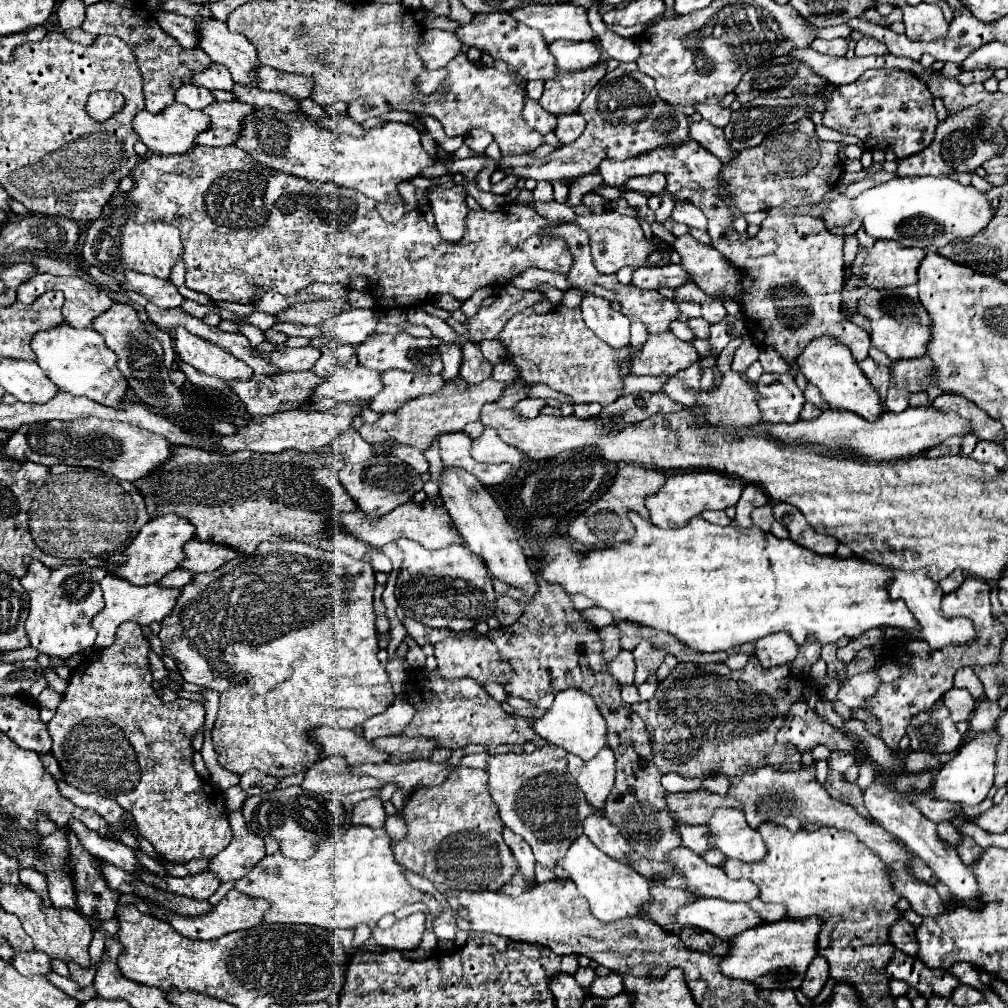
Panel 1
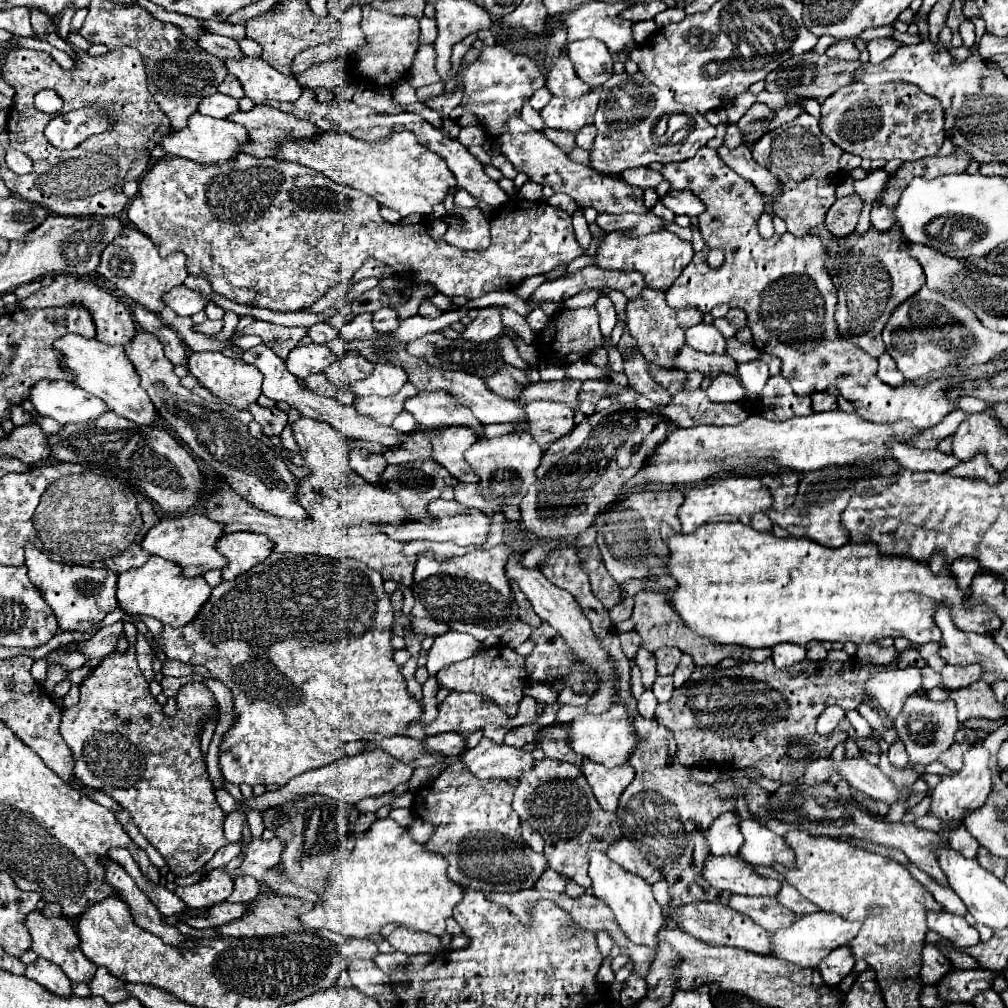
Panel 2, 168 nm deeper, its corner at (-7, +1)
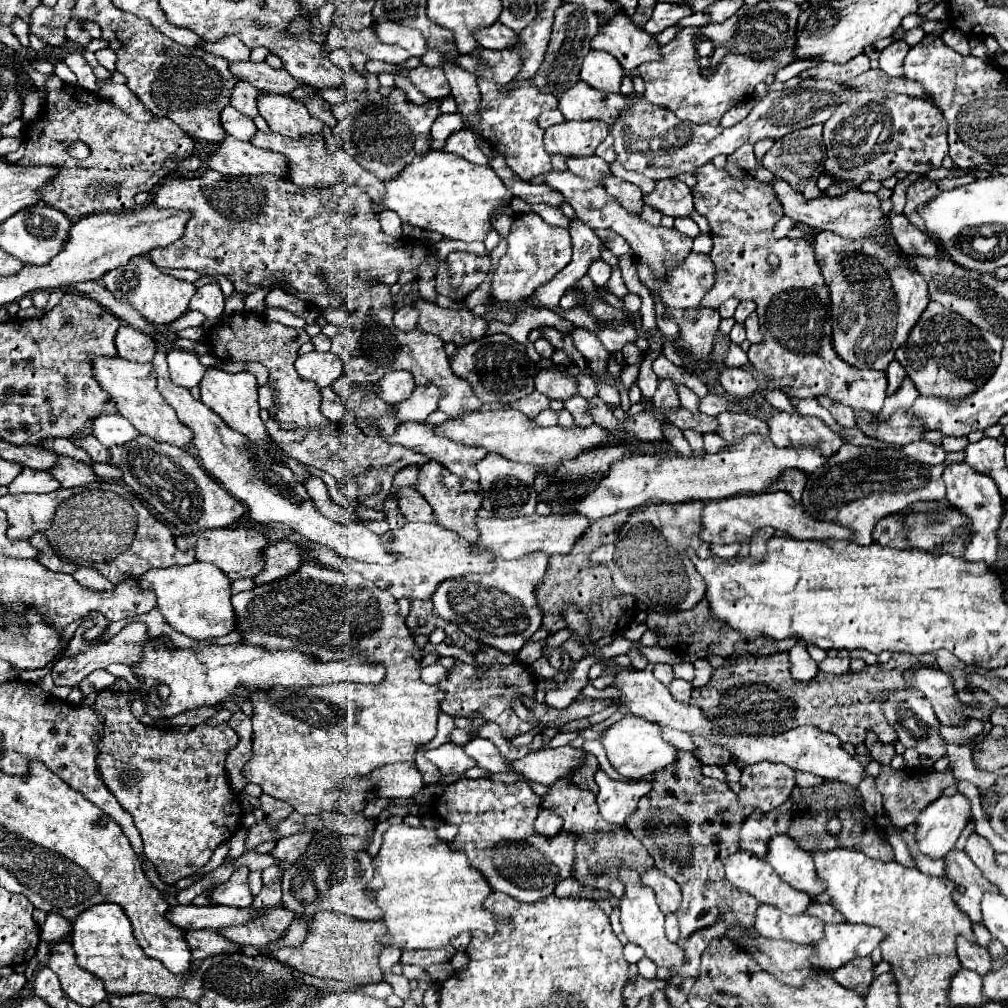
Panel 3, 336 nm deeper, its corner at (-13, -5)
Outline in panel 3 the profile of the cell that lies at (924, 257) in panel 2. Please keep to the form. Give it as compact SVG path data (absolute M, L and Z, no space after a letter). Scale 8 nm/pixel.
M890 213L890 225L896 243L908 257L940 257L940 251L932 239L914 227L904 215Z

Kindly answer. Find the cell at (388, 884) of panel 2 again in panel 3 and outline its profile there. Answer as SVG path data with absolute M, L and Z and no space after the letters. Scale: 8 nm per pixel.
M406 823L390 825L382 835L382 847L372 859L374 877L366 885L366 893L382 909L382 923L386 925L386 937L382 937L384 947L398 949L436 949L450 941L450 937L460 931L480 929L488 935L496 931L496 919L482 909L484 899L492 893L486 879L468 865L462 853L450 851L448 843L440 841L432 829L410 827Z

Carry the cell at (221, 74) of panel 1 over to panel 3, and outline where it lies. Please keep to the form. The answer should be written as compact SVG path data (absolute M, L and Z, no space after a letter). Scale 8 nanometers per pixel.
M238 81L238 85L234 87L234 93L230 97L230 105L248 117L256 117L258 115L256 95L258 95L256 87L250 87L250 83L246 83L246 81Z

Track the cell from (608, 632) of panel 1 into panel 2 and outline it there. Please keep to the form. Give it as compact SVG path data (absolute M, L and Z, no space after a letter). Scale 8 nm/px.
M620 633L620 641L622 641L622 651L628 659L636 657L636 651L640 649L640 635L638 633Z

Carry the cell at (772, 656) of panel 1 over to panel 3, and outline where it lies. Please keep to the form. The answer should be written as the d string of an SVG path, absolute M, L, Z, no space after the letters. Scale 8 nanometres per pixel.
M798 641L790 649L790 673L796 681L810 681L818 673L818 663L808 655L808 649L802 641Z

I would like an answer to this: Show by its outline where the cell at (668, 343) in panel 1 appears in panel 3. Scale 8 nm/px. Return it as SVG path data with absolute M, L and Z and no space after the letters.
M724 367L724 391L732 397L748 397L758 391L758 383L742 367Z

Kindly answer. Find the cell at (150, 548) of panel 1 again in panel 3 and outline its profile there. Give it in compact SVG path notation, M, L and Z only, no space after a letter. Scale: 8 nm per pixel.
M226 527L226 529L210 529L210 531L198 531L192 535L176 537L176 547L180 551L194 551L196 561L206 561L222 569L226 577L230 579L242 579L242 577L254 577L262 571L262 557L260 551L266 547L266 537L260 535L256 529L244 529L244 527Z

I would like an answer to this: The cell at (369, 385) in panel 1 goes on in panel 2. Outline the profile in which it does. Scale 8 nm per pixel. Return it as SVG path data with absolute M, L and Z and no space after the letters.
M376 365L374 373L368 379L362 379L360 383L356 383L356 387L352 387L352 393L356 397L364 397L364 395L396 395L402 385L408 381L406 371L400 365Z

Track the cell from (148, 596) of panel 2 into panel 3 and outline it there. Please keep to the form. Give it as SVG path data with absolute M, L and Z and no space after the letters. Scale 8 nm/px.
M192 563L192 565L174 565L166 569L150 569L142 577L142 589L150 589L156 595L156 609L164 615L166 623L182 635L192 639L214 639L230 633L234 629L234 611L230 603L230 579L212 563Z

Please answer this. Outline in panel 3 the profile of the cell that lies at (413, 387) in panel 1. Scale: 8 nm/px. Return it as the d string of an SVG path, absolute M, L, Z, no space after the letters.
M506 409L506 411L476 411L476 413L466 413L462 417L448 419L440 425L434 427L434 433L448 437L452 441L464 443L464 445L474 445L474 447L484 447L488 453L498 453L510 461L520 461L520 463L534 463L538 467L554 467L562 459L574 459L576 455L590 451L598 445L610 443L610 437L606 429L592 425L586 429L574 427L574 429L564 429L564 427L532 427L530 419L520 413L518 409Z

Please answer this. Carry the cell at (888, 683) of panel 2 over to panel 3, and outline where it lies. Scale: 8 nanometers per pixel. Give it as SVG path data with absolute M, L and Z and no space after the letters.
M932 667L916 669L910 687L918 689L932 703L942 725L962 725L962 721L966 719L956 713L956 709L962 703L954 697L956 691L952 687L952 677L942 673L940 669L932 669Z

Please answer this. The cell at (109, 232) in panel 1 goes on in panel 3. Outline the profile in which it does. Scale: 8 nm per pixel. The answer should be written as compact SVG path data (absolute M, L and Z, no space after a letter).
M132 257L128 261L128 265L122 265L114 271L106 273L106 277L102 277L102 281L104 281L104 287L110 289L110 293L116 299L130 301L136 307L136 311L140 311L154 325L168 325L174 319L178 319L188 309L188 301L196 293L196 287L192 283L180 281L172 275L162 273L146 257Z

